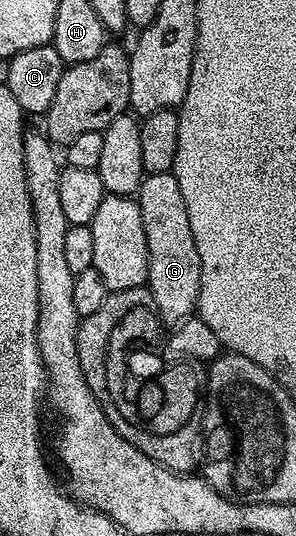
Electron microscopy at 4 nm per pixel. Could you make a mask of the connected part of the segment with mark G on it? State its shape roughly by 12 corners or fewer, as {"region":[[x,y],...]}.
{"region":[[147,175],[138,201],[146,288],[161,323],[193,317],[200,261],[178,180]]}

